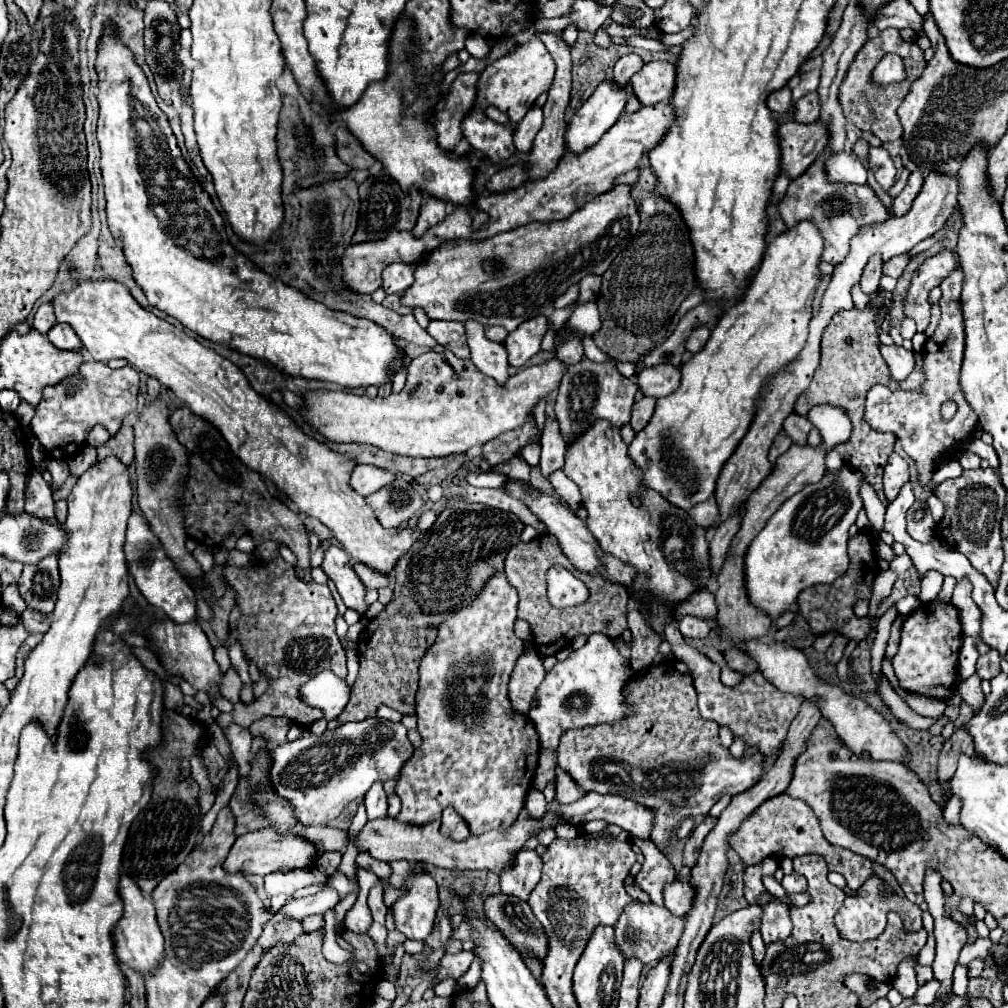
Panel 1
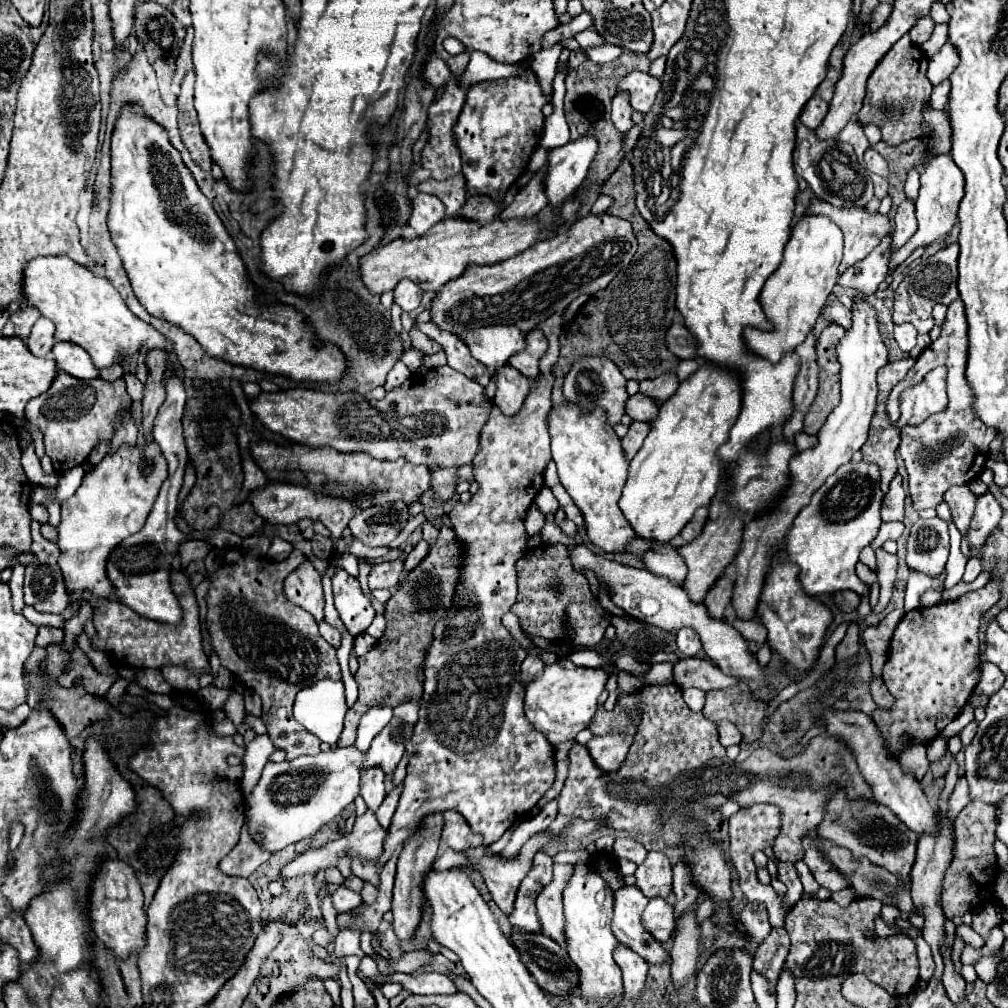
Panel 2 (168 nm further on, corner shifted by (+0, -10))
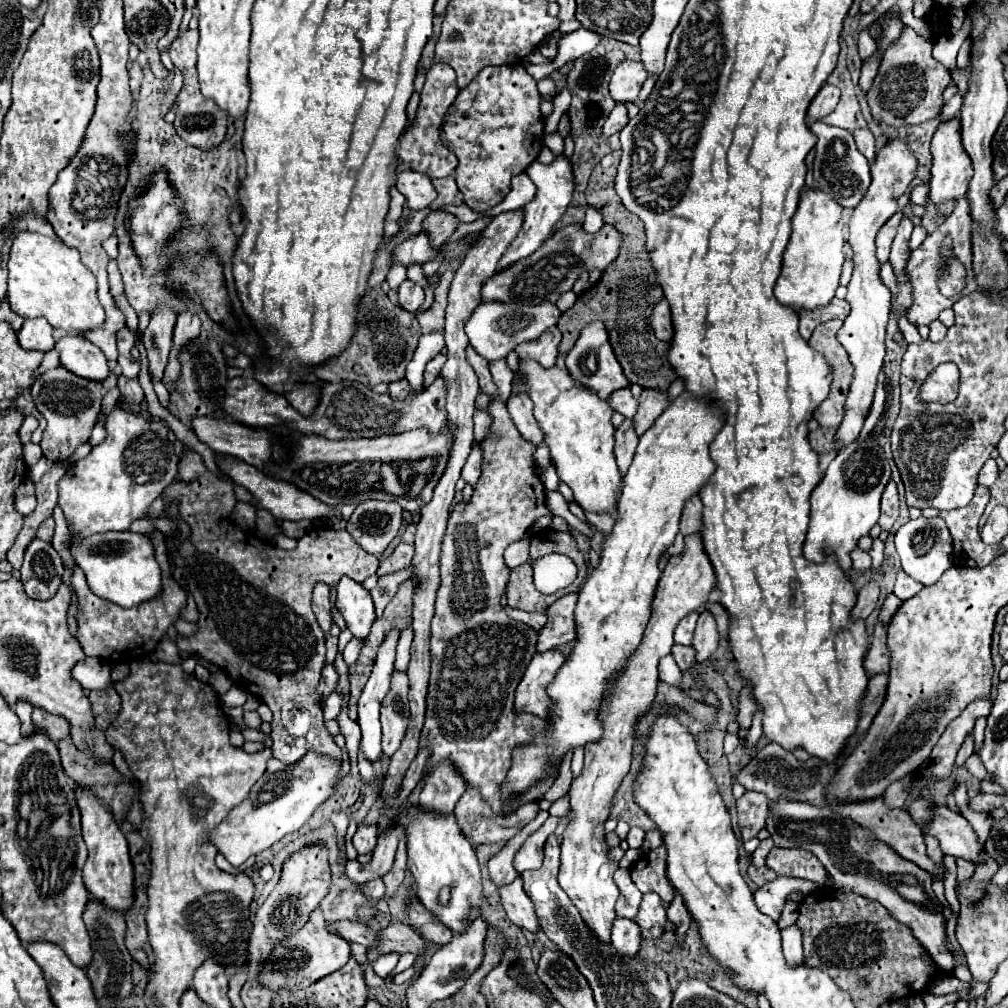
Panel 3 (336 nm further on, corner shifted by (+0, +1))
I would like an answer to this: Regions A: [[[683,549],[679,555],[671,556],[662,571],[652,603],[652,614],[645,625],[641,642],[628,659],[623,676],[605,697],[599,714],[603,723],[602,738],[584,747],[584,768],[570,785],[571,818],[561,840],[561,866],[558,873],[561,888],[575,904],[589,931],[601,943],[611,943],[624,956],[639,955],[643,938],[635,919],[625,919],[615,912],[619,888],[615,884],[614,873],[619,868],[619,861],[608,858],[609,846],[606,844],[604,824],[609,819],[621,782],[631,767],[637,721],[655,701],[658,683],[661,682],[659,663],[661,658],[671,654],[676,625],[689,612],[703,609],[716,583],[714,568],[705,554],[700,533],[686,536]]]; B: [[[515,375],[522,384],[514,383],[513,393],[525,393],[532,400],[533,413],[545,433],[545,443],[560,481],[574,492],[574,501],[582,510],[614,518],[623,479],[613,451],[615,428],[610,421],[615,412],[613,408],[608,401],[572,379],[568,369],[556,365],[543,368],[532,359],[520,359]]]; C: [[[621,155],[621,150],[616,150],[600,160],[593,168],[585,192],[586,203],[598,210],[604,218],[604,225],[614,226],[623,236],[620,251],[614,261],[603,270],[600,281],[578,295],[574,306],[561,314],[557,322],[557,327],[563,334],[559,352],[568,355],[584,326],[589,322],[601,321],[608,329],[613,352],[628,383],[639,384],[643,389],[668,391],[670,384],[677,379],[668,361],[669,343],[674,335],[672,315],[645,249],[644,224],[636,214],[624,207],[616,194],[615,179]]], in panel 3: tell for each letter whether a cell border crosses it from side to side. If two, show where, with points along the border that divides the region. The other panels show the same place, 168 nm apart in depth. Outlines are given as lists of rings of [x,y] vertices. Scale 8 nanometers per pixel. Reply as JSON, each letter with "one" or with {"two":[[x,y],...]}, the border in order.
{"A":{"two":[[616,914],[610,928],[611,942]]},"B":"one","C":{"two":[[663,299],[660,299],[651,309],[650,324],[653,333],[668,343]]}}

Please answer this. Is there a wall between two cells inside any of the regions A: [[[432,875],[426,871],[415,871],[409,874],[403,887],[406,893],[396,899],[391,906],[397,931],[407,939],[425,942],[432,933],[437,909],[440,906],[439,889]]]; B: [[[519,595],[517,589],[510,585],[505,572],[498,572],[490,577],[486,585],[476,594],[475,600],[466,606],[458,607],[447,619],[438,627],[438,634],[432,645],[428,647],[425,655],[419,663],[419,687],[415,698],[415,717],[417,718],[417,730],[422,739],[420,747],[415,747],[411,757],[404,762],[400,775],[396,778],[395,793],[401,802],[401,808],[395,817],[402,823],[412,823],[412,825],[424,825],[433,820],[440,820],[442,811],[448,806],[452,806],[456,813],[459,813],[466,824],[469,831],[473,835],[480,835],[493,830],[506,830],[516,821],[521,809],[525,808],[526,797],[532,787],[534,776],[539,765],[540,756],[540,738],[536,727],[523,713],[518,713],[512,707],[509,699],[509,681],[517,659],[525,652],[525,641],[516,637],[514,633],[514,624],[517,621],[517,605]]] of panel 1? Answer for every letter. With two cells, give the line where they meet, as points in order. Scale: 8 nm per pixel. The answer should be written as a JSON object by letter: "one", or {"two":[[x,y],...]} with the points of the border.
{"A":"one","B":"one"}

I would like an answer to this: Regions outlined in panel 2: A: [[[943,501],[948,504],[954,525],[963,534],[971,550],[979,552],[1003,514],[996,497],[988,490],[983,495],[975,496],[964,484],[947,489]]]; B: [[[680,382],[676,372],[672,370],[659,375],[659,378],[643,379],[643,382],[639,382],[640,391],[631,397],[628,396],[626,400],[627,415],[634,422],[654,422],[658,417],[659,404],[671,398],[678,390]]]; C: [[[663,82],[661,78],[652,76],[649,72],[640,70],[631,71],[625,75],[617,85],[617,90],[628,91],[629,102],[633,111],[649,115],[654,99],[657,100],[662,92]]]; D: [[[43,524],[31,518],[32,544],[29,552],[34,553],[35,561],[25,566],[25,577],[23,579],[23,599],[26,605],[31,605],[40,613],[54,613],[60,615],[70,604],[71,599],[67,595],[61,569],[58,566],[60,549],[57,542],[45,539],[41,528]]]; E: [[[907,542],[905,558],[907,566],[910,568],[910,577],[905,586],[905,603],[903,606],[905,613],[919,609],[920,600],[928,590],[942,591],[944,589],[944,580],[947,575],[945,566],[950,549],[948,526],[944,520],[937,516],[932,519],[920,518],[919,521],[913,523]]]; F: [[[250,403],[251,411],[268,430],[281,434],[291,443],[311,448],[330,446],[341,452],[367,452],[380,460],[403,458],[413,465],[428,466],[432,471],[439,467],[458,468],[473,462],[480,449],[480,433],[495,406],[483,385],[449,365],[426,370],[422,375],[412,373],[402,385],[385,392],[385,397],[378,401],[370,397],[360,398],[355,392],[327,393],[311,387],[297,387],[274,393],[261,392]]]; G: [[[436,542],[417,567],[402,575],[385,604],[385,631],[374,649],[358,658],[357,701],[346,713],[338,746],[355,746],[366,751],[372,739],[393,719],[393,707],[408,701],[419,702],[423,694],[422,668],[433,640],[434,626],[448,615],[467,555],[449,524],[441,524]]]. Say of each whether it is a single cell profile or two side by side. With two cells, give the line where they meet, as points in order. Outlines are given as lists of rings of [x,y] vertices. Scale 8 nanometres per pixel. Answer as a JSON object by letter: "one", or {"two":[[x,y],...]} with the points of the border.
{"A":{"two":[[975,496],[969,525],[962,533]]},"B":{"two":[[639,392],[646,394],[658,404]]},"C":"one","D":"one","E":{"two":[[910,570],[919,570],[930,576],[937,575],[944,570]]},"F":"one","G":{"two":[[392,707],[387,705],[372,706],[359,719],[355,745]]}}

